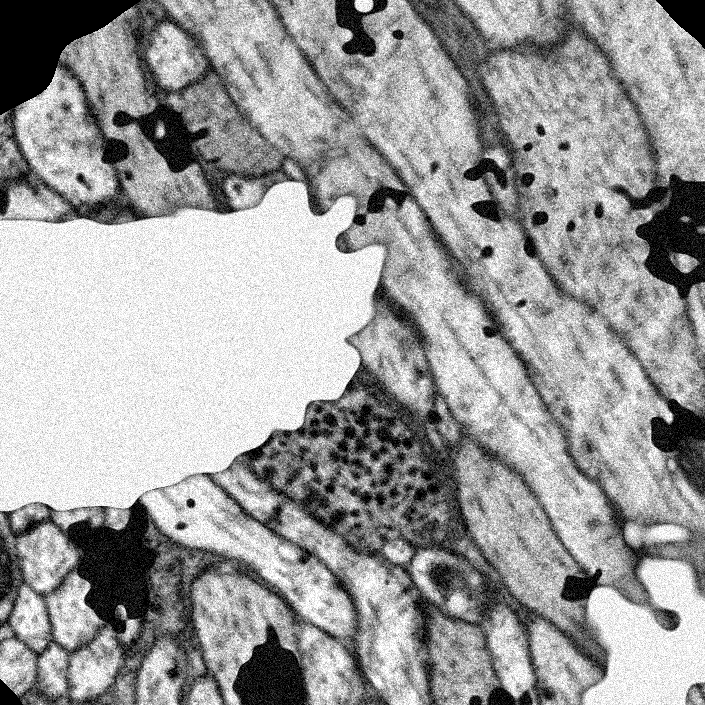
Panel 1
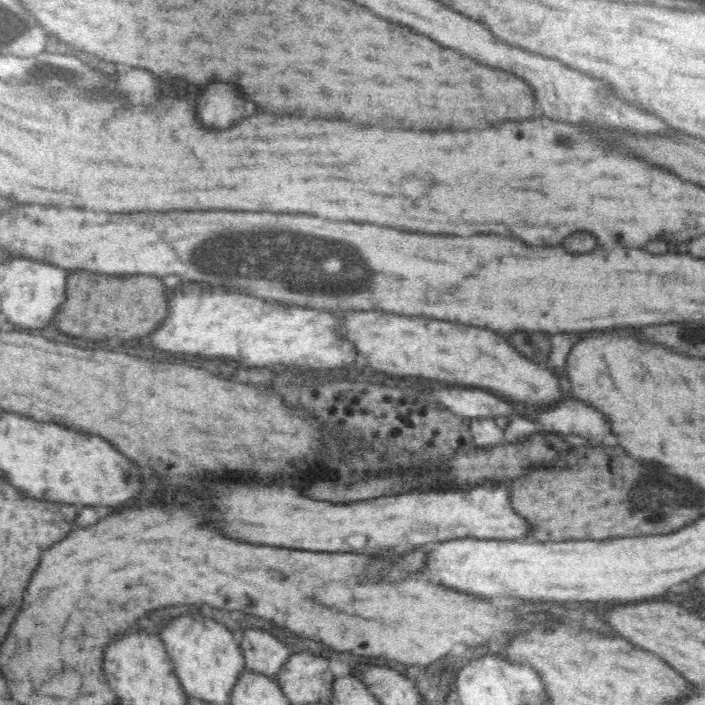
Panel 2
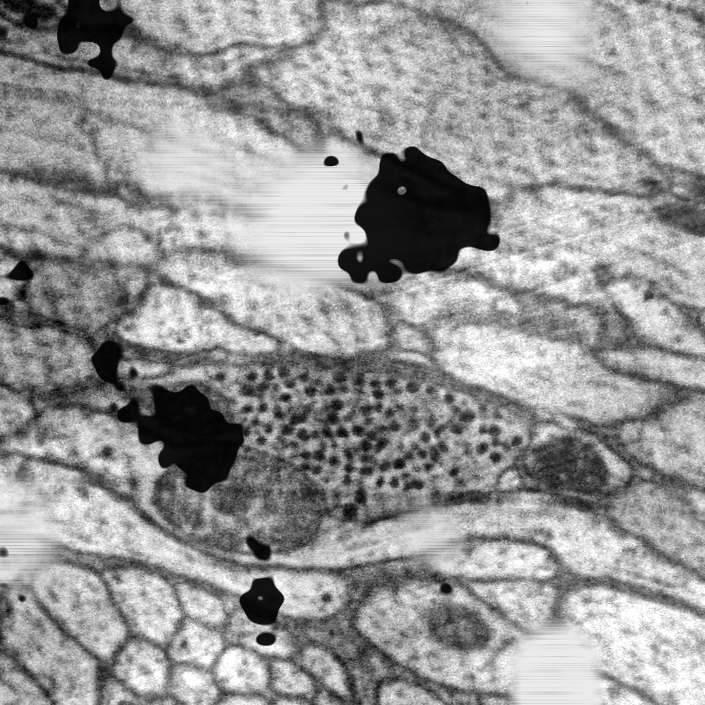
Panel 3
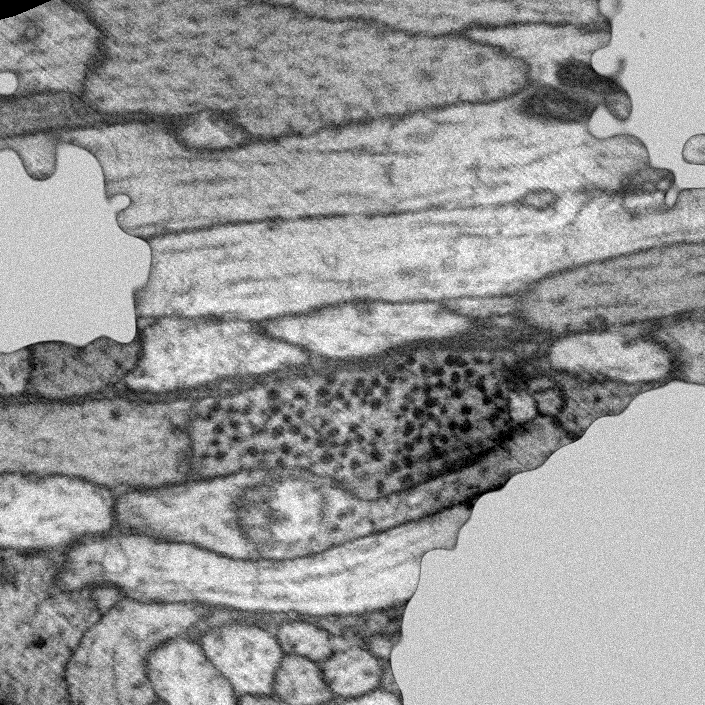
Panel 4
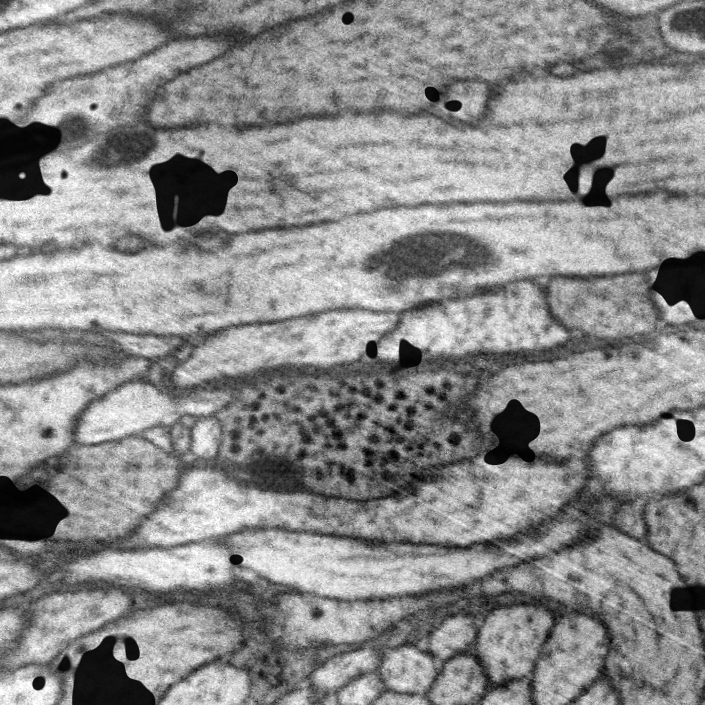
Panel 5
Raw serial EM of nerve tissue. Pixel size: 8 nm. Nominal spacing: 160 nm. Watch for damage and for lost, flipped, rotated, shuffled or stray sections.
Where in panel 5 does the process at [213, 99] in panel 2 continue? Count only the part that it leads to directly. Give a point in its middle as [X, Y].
[467, 101]

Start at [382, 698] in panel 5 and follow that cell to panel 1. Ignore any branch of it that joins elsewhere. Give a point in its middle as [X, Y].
[47, 556]

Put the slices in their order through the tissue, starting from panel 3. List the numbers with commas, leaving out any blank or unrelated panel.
3, 1, 4, 5, 2

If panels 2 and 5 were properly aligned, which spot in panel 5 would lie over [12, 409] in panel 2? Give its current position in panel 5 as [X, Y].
[692, 409]

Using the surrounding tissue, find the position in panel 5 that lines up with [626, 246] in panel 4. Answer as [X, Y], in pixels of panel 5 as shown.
[61, 310]

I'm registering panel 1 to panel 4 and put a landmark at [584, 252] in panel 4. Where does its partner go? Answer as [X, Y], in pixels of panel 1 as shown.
[563, 526]

